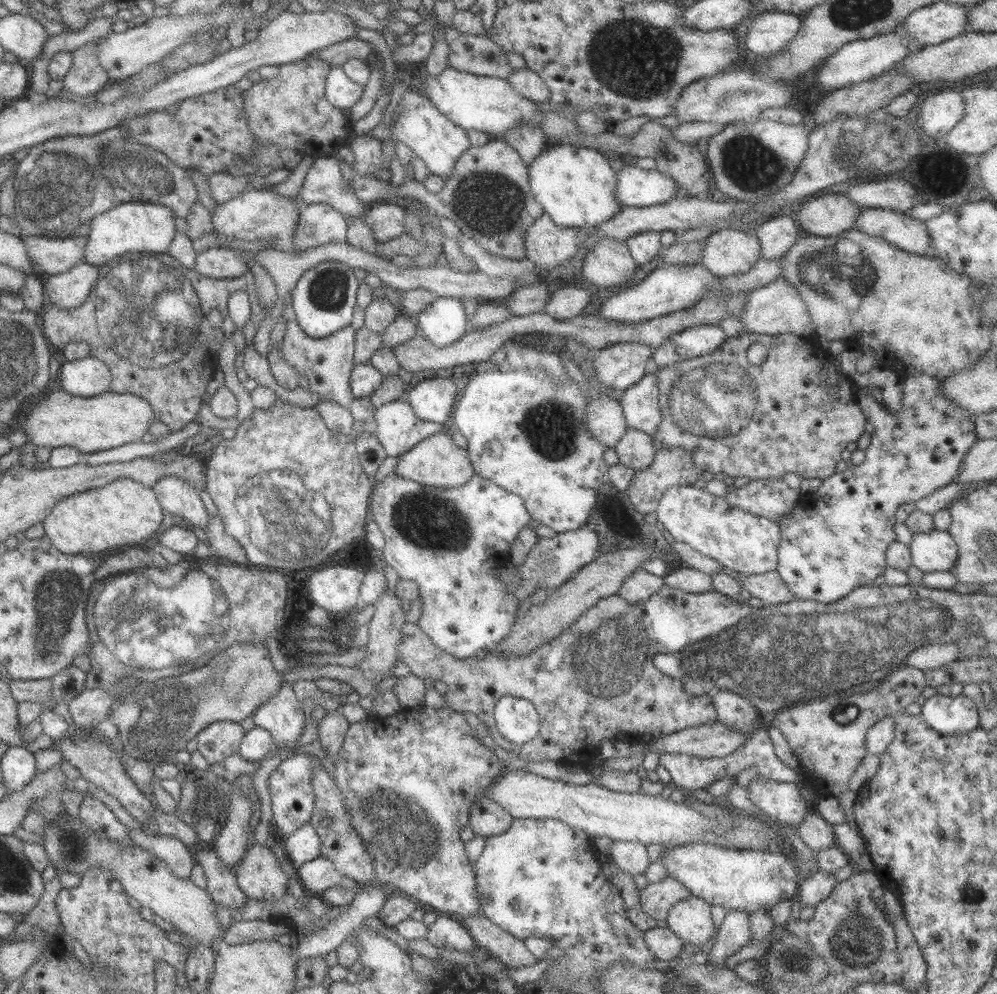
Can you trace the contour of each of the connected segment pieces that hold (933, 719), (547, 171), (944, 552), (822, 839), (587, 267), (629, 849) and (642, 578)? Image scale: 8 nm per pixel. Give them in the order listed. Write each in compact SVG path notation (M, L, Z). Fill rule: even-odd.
M935 693L924 700L920 716L938 734L961 735L977 729L977 706L965 695L955 697Z
M563 142L561 145L547 145L543 153L537 155L533 162L527 165L529 176L529 188L533 198L542 206L545 214L559 226L581 227L590 229L610 218L613 218L621 209L622 205L616 199L617 173L611 170L608 162L609 157L599 153L586 145Z
M947 531L912 534L908 547L912 565L923 573L952 570L957 560L956 542Z
M815 811L807 813L794 829L813 852L835 846L832 825L827 824Z
M601 238L583 260L579 271L585 284L598 288L624 288L631 283L636 267L625 242L613 238Z
M613 841L608 846L608 859L619 871L643 876L649 865L646 846L637 841Z
M639 568L627 575L616 596L629 605L637 605L647 601L663 586L663 578Z

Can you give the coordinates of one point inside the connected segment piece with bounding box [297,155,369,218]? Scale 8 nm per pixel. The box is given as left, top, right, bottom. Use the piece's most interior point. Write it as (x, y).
(323, 183)

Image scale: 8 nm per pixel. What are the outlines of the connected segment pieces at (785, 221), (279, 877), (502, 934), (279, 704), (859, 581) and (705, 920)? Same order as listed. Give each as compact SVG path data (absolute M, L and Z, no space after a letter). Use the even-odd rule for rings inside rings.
M788 212L771 218L752 231L759 242L759 258L777 260L783 258L795 241L802 236L800 226Z
M250 844L231 872L238 889L250 899L276 901L287 890L289 876L264 844Z
M482 914L459 918L473 938L476 947L484 949L506 968L534 964L536 958L526 949L524 941L493 924Z
M280 682L280 689L253 712L255 726L269 732L273 744L284 744L282 754L294 754L293 746L303 734L302 704L297 700L291 683Z
M923 373L910 374L902 380L901 407L899 407L899 410L894 413L893 416L893 413L883 413L880 402L878 400L873 400L872 396L865 388L857 388L855 390L860 409L862 410L864 417L867 418L867 421L871 423L874 428L873 433L870 434L870 443L864 450L864 460L859 465L849 465L842 472L833 473L830 477L821 479L821 485L819 485L815 491L816 503L815 500L813 500L813 494L811 494L811 496L805 494L805 502L799 503L800 507L796 506L792 512L781 518L778 522L780 528L780 543L777 549L776 571L778 572L781 581L785 583L785 587L789 588L789 592L791 592L794 599L808 599L819 603L835 602L859 586L871 585L873 580L876 577L881 577L888 567L885 560L885 551L889 546L889 543L896 540L896 534L894 533L894 524L896 522L894 516L897 506L904 502L909 503L910 501L914 502L919 500L928 494L931 494L934 490L937 490L937 488L953 482L969 447L978 438L976 437L974 429L974 422L971 422L965 410L962 410L959 406L953 406L953 402L945 400L941 393L939 379Z
M689 895L671 905L665 922L683 942L701 946L715 930L709 908L710 904L702 898Z

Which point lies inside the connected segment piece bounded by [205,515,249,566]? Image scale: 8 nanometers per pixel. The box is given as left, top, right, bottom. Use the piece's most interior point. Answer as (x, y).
(226, 548)

